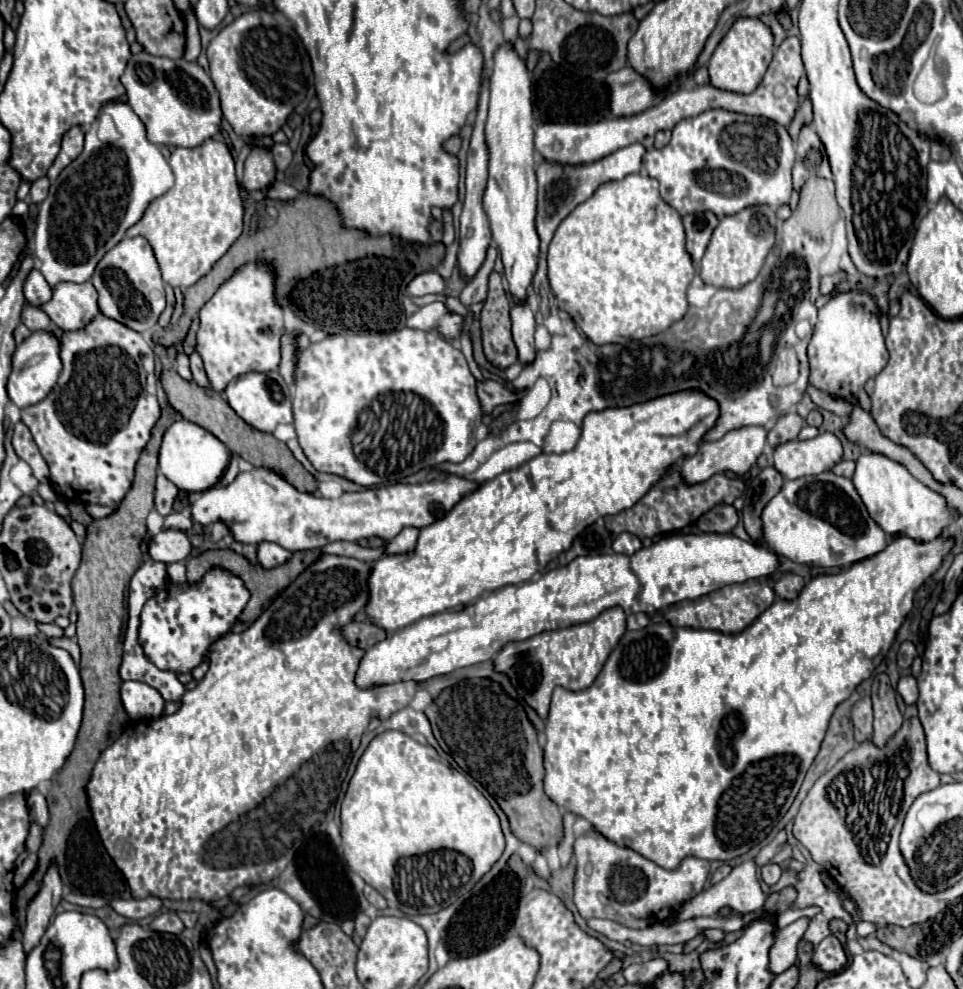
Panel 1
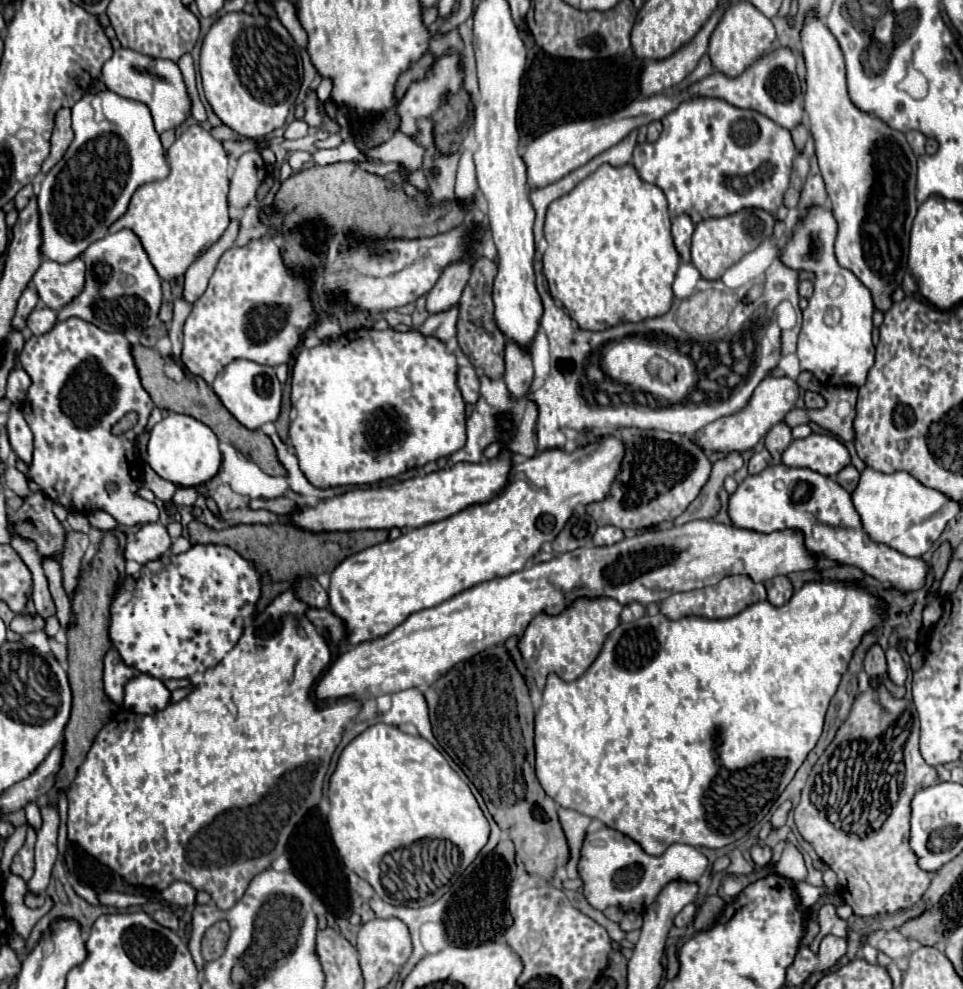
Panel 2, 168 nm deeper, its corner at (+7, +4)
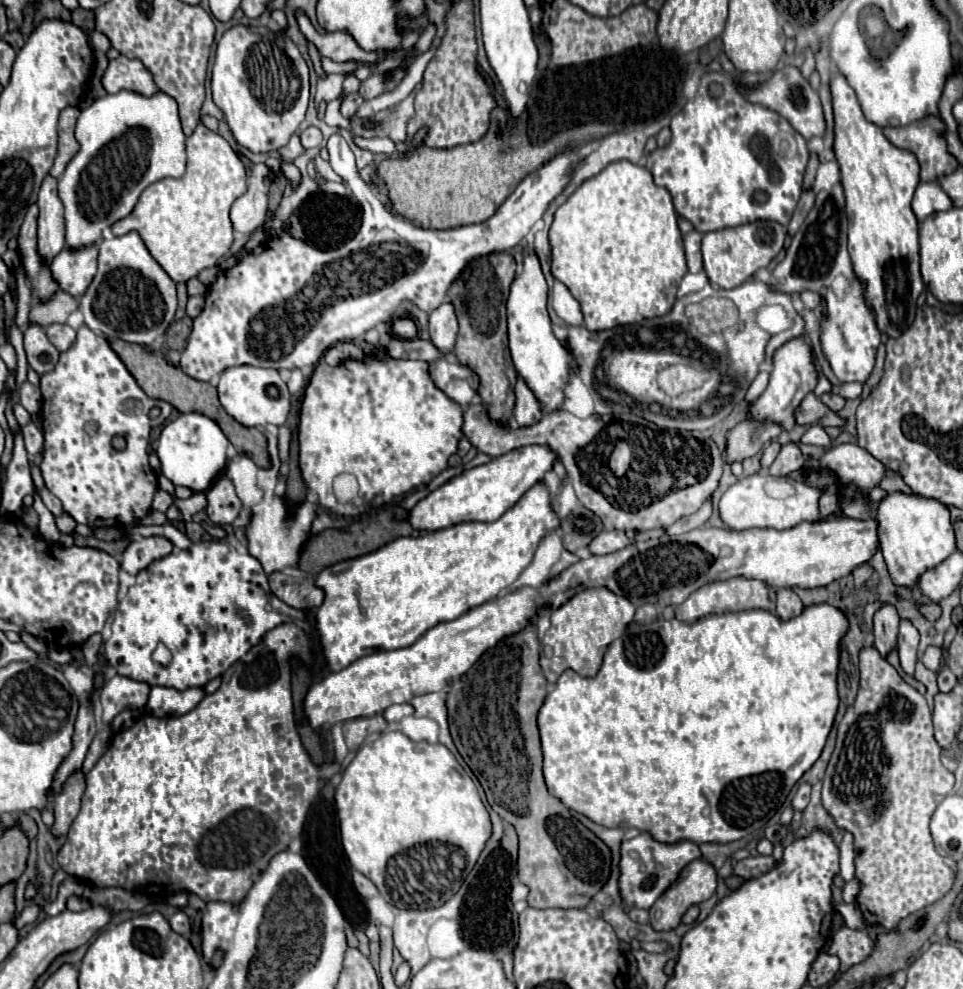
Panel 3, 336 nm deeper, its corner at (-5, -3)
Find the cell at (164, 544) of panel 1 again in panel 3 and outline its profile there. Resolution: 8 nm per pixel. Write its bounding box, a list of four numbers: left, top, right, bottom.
[121,537,173,575]

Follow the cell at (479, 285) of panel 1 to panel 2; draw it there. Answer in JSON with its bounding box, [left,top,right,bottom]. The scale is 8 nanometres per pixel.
[419,306,459,342]

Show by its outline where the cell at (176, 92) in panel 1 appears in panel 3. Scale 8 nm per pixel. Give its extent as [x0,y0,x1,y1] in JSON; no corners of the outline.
[101,55,159,95]

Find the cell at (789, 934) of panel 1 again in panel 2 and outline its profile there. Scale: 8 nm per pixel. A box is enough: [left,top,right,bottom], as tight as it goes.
[797,882,825,910]

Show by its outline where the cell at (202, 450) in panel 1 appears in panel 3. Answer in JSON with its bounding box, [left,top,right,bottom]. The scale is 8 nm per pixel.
[157,413,229,491]

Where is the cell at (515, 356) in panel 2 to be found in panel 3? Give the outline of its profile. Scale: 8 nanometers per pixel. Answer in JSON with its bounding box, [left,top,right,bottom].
[515,377,543,427]

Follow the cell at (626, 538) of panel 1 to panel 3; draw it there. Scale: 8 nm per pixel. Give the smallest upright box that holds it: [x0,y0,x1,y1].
[587,531,631,555]

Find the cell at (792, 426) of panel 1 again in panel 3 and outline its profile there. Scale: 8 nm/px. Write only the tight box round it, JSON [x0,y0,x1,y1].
[769,443,805,477]

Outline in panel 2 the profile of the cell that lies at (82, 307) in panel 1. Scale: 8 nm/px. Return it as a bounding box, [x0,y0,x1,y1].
[33,258,85,312]

